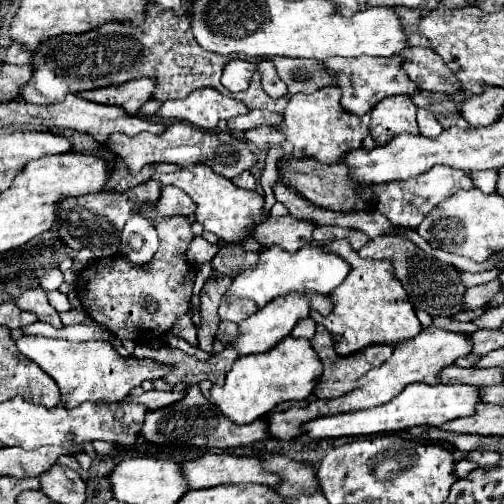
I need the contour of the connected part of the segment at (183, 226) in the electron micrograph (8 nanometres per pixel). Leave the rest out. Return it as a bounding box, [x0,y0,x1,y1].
[75,215,195,345]

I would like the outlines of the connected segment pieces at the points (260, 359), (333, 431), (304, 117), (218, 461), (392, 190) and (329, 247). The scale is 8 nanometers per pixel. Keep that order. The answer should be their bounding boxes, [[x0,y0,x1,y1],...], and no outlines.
[[211,337,321,425],[303,383,479,439],[275,87,369,163],[181,453,277,489],[373,165,473,229],[311,239,421,355]]

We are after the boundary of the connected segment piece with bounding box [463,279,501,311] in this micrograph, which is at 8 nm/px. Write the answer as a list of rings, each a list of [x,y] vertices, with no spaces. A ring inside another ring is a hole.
[[[497,279],[491,283],[485,283],[485,285],[477,285],[477,287],[467,289],[463,295],[463,309],[475,311],[479,307],[485,307],[499,289],[501,289],[501,283]]]

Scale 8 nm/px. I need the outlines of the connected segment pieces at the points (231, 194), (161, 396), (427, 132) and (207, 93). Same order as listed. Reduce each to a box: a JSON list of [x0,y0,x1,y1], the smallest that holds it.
[[157,163,267,243],[123,391,183,409],[417,109,443,139],[155,89,247,129]]

